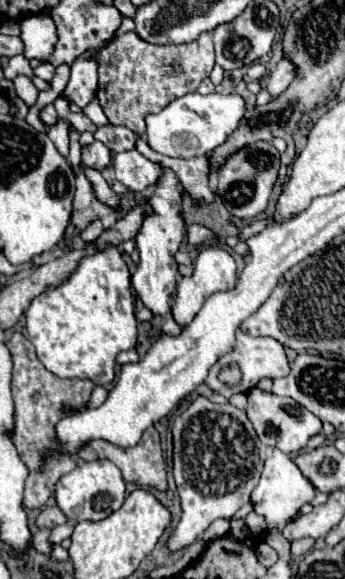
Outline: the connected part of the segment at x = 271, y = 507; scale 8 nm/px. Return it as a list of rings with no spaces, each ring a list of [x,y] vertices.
[[[273,449],[271,455],[265,459],[265,467],[263,467],[263,473],[261,473],[257,487],[251,493],[251,501],[255,503],[255,513],[259,513],[267,519],[269,531],[283,531],[283,527],[293,519],[293,515],[305,503],[311,503],[315,495],[317,495],[317,489],[299,471],[299,467],[293,463],[291,455],[287,455],[279,449]]]

